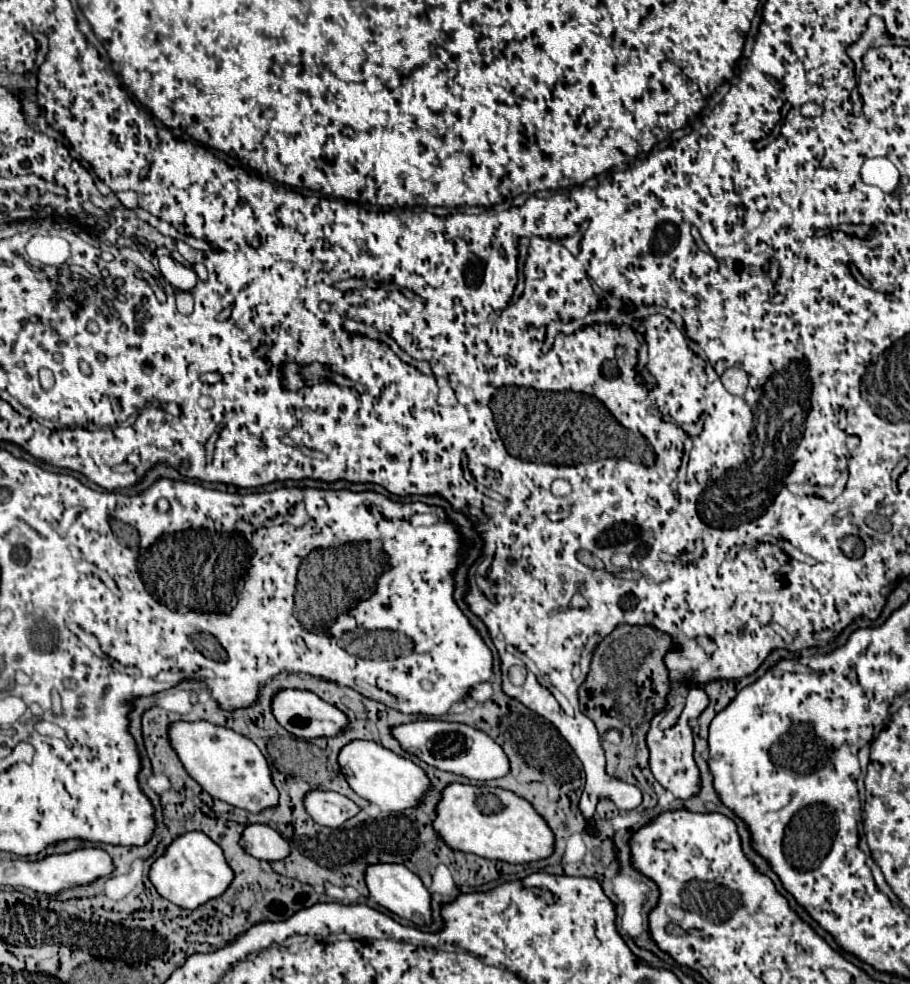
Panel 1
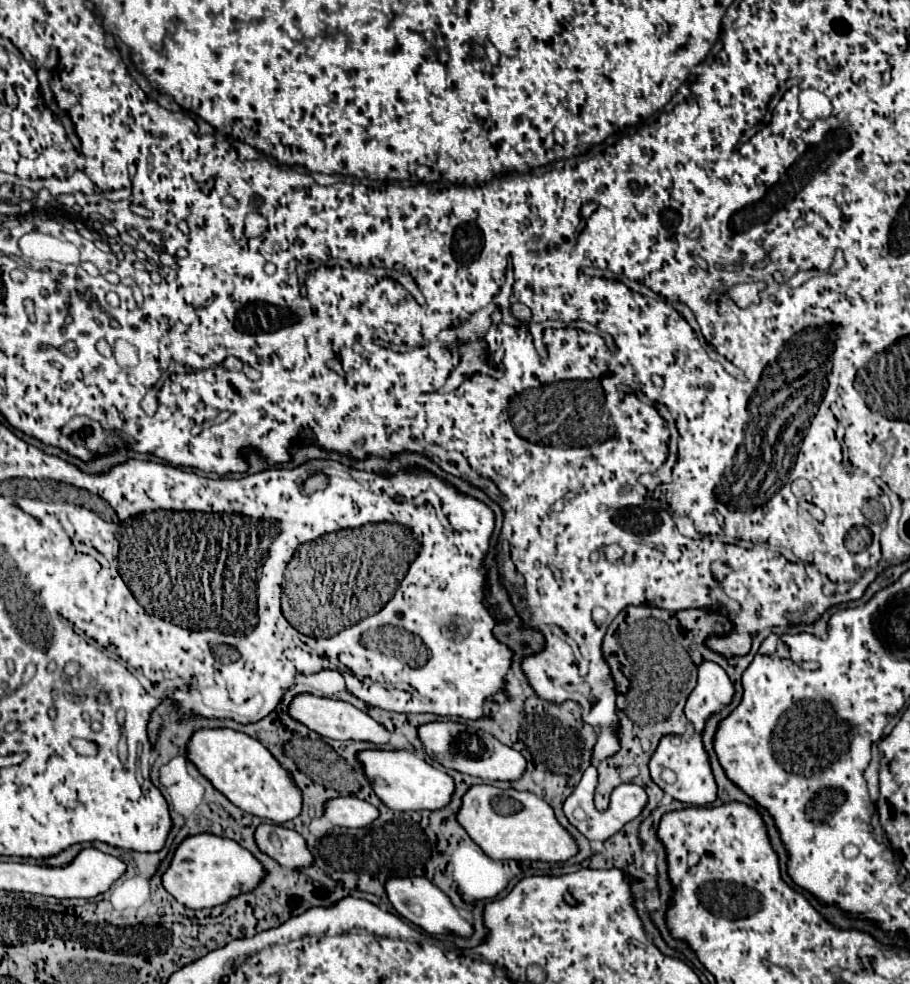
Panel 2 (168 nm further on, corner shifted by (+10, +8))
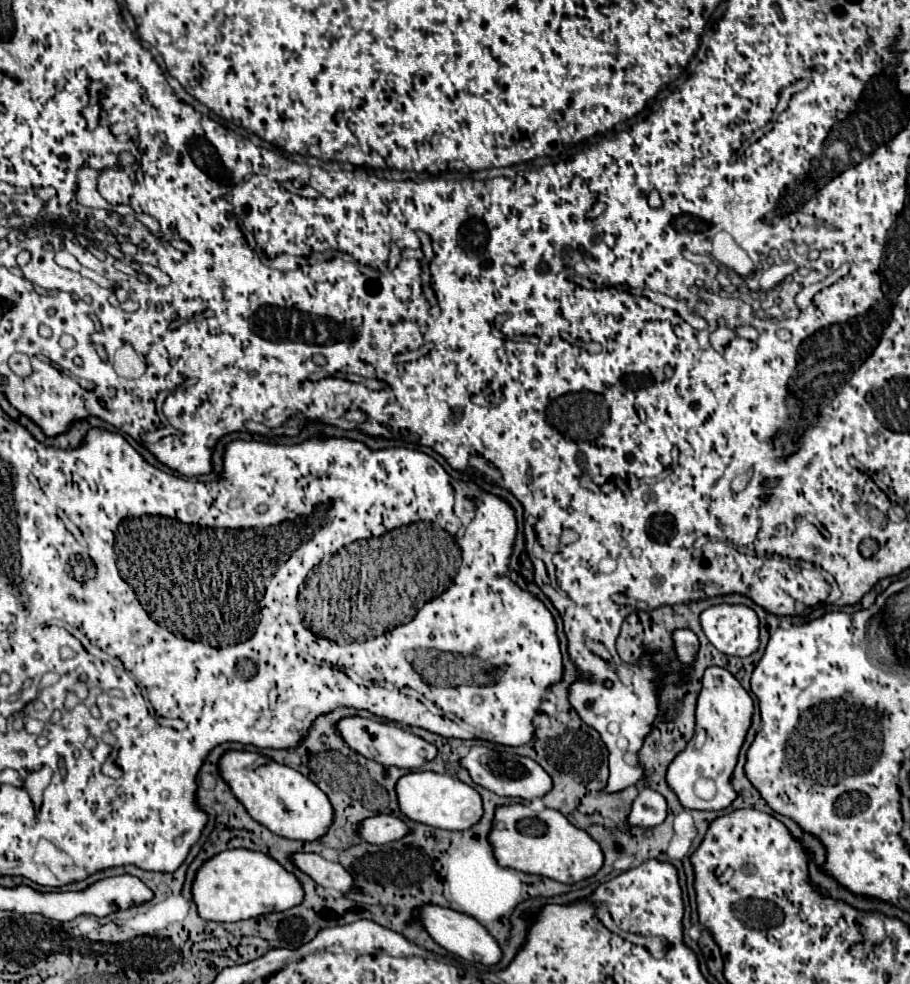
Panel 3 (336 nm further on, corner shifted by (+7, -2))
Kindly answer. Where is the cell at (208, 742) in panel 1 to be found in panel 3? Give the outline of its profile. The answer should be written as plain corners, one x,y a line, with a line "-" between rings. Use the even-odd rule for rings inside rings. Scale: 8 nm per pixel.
228,749
218,761
218,771
248,815
272,833
300,841
314,841
326,833
332,821
332,805
328,797
292,767
280,765
260,753

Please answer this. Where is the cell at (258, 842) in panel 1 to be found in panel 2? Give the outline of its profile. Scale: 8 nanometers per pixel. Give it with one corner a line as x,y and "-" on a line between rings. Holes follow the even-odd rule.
265,823
257,827
255,841
263,853
271,855
283,867
301,871
315,863
315,857
309,851
307,841
299,833
281,825

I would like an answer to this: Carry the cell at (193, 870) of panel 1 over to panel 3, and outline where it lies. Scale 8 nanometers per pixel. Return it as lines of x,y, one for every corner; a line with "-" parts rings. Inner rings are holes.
228,849
204,861
192,881
192,901
202,919
208,921
242,921
270,911
286,911
302,901
300,881
278,865
272,857
248,851

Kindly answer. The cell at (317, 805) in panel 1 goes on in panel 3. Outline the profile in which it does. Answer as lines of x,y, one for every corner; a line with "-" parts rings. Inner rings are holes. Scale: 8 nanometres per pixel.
376,815
376,817
368,817
368,821
360,821
356,833
362,841
382,845
382,843
404,837
408,833
408,827
398,817

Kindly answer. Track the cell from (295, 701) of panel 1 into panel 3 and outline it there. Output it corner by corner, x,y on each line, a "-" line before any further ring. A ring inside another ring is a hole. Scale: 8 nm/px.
358,715
342,717
336,723
336,731
344,741
348,741
350,749
356,749
356,753
360,753
360,755
364,755
372,761
378,761
382,765
418,769
426,759
436,757
436,747
426,743
424,739
420,739
420,737
416,737
416,735
412,735
412,733
400,729
400,727
394,727
394,725
388,725
388,723
376,723
376,721
370,721
370,719
362,719

